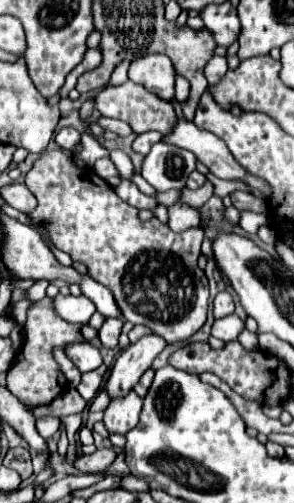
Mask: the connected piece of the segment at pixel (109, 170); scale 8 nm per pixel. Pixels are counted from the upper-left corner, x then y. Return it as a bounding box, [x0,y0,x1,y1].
[94,158,120,180]

